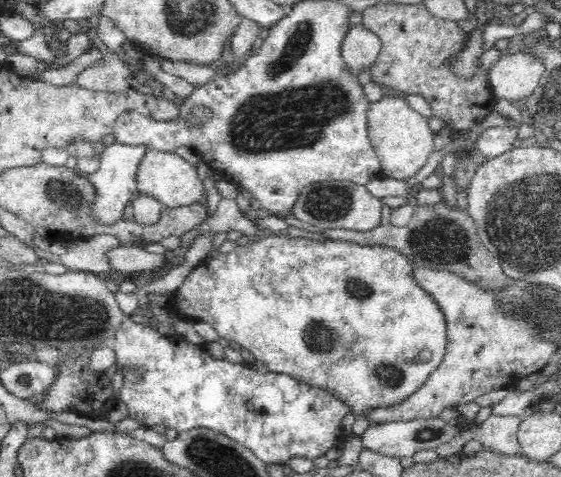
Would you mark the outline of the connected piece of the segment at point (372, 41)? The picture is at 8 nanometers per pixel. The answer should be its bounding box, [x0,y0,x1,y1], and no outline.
[341,23,382,75]

